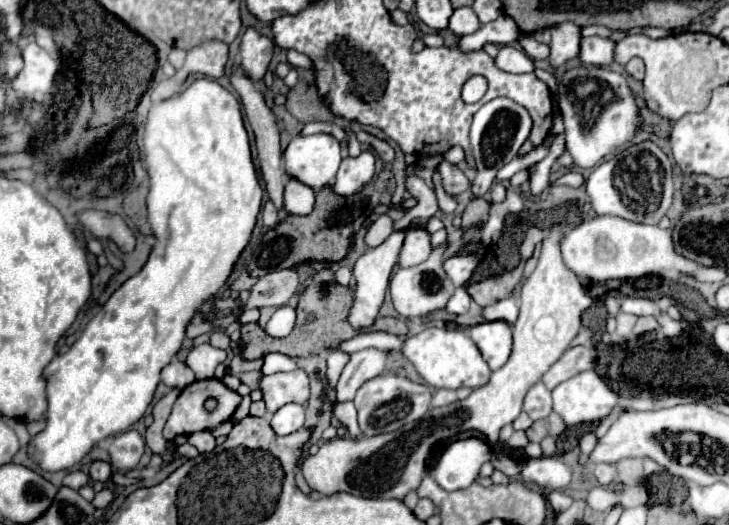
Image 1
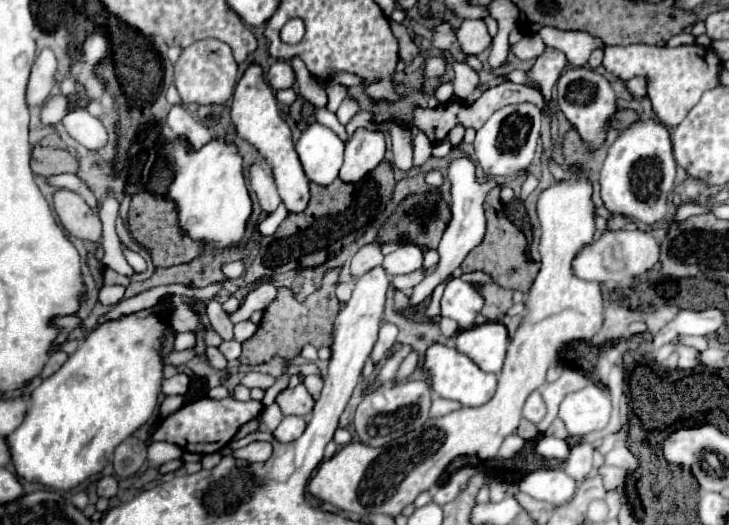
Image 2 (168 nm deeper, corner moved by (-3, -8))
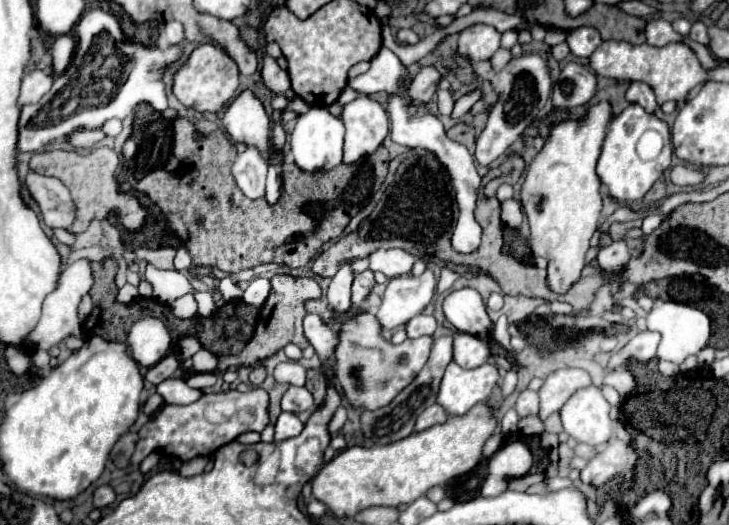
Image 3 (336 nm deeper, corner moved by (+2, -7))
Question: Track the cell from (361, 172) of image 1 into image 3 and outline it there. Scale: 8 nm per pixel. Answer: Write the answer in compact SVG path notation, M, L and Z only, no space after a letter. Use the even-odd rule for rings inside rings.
M356 96L352 102L344 104L340 118L346 126L346 164L352 164L362 156L372 154L382 144L390 128L384 106L368 96Z

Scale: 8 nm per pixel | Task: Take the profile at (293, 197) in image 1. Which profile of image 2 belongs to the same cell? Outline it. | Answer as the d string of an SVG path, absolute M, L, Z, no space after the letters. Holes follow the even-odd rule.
M255 61L247 65L245 73L241 75L241 79L235 87L233 103L231 103L231 123L237 131L237 135L241 135L249 143L253 143L259 149L261 157L265 157L273 165L273 177L275 177L277 189L279 189L279 197L285 203L287 211L289 213L303 213L303 209L307 209L307 201L311 197L309 181L307 181L303 167L299 163L299 157L293 149L291 129L285 123L285 119L279 115L275 91L267 83L263 67Z

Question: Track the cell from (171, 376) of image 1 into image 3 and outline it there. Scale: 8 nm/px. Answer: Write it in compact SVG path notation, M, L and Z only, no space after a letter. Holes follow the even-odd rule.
M168 378L156 386L156 392L164 398L166 404L192 404L196 402L202 392L190 388L182 378Z

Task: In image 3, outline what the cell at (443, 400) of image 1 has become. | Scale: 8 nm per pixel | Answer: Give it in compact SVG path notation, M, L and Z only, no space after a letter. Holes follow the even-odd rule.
M432 404L430 408L426 408L426 410L418 416L414 430L416 430L416 432L422 432L422 430L426 430L426 428L432 428L434 424L444 424L446 420L448 420L448 416L446 416L444 408L438 406L438 404Z

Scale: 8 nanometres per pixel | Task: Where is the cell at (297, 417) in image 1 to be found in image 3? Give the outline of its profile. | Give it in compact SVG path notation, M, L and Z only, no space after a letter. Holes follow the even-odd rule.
M282 412L278 416L278 422L276 422L276 442L280 444L282 440L288 440L292 436L298 436L302 432L302 422L296 418L296 414L292 412Z

